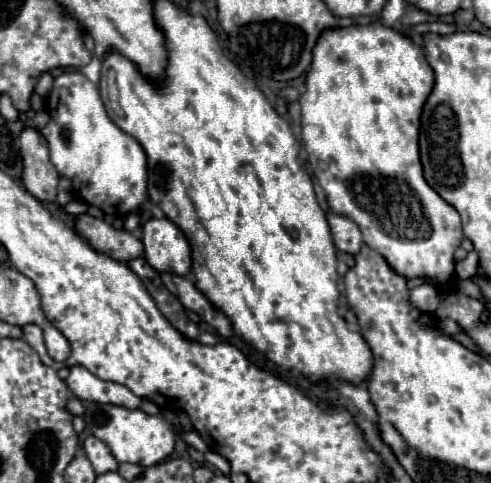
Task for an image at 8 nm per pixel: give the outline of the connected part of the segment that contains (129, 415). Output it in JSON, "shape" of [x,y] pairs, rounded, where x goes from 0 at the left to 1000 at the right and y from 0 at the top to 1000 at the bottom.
{"shape":[[[173,832],[173,874],[189,903],[206,907],[238,948],[238,957],[263,957],[283,965],[316,965],[336,957],[356,928],[356,899],[348,878],[332,861],[303,861],[279,849],[255,849],[246,841],[189,841]]]}

